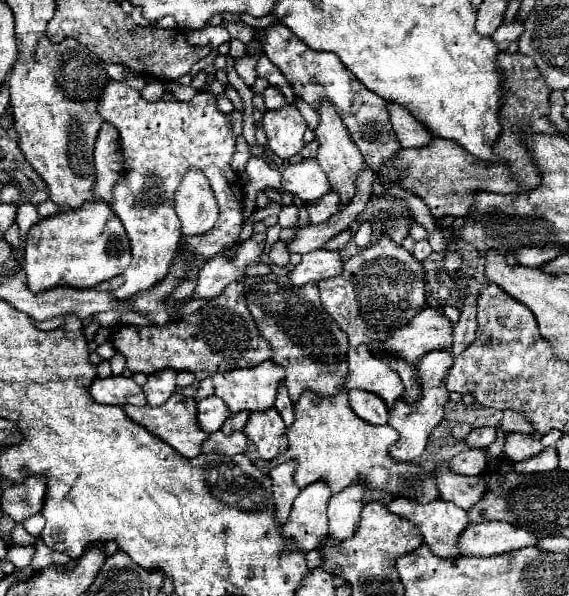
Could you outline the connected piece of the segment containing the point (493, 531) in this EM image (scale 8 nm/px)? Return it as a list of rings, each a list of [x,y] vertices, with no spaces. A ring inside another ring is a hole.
[[[481,522],[469,524],[457,538],[459,556],[487,558],[535,544],[535,536],[519,530],[507,522]]]

